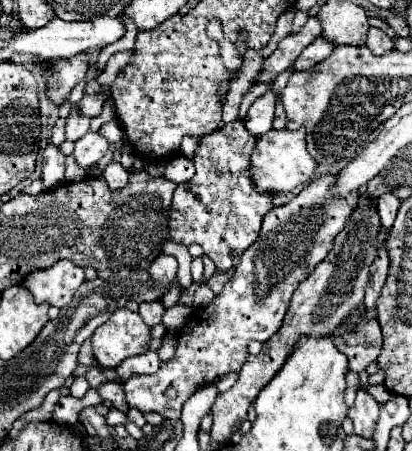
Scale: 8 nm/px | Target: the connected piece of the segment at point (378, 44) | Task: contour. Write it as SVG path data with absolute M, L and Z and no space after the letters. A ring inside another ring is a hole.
M370 28L370 30L368 30L366 46L368 46L374 54L380 56L380 54L390 52L390 50L394 48L394 42L390 40L390 36L388 36L384 30L380 30L380 28Z

